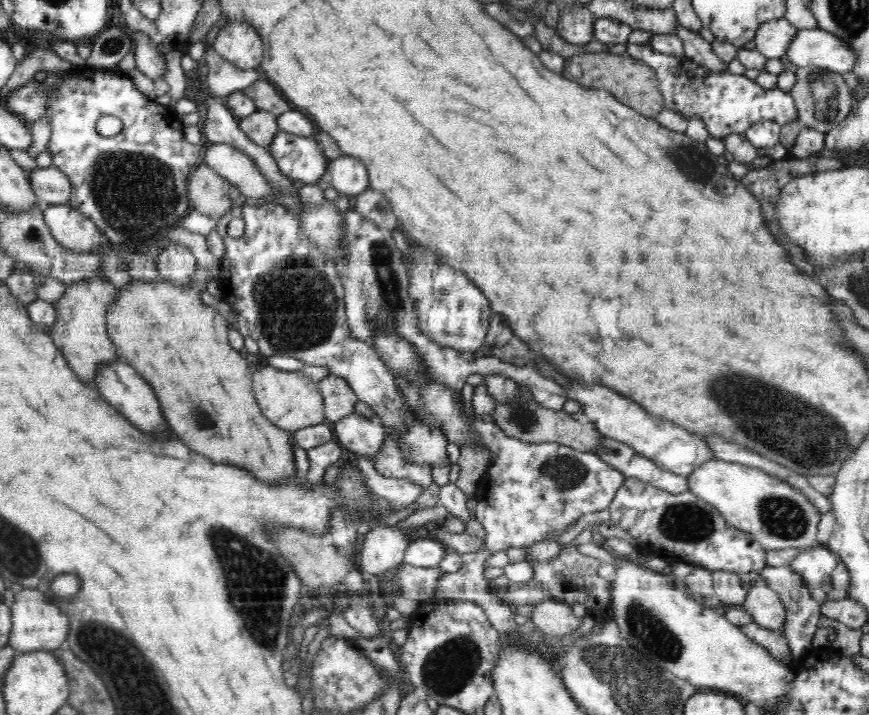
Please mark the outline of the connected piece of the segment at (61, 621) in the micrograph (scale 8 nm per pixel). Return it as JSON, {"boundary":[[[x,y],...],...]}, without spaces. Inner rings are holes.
{"boundary":[[[22,590],[15,596],[11,610],[11,633],[7,644],[20,653],[40,650],[56,650],[64,647],[68,638],[69,620],[56,604],[46,601],[38,590]]]}

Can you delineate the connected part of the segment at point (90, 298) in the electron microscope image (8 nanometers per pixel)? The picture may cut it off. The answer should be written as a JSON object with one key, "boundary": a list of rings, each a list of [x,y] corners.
{"boundary":[[[94,276],[66,286],[63,298],[58,303],[54,303],[54,310],[57,313],[56,322],[53,323],[48,336],[67,358],[71,369],[76,374],[80,374],[80,378],[84,378],[84,382],[88,384],[92,384],[95,368],[100,363],[119,359],[107,333],[105,317],[115,291],[116,287],[106,277]]]}

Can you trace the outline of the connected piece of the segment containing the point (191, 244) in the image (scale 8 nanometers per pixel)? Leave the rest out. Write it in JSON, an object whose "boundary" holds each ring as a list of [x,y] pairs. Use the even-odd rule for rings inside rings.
{"boundary":[[[180,226],[171,227],[168,231],[164,232],[165,235],[166,232],[168,232],[170,241],[178,242],[178,245],[189,248],[193,252],[198,265],[204,267],[206,273],[212,279],[218,281],[221,259],[210,253],[208,244],[206,244],[206,237],[189,232]]]}

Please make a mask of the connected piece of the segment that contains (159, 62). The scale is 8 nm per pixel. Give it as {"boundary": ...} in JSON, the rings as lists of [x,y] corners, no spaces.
{"boundary":[[[133,31],[136,68],[153,81],[162,80],[166,72],[166,57],[154,44],[149,42],[146,33]]]}

